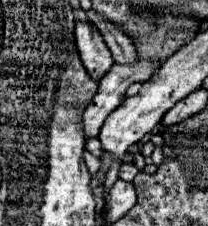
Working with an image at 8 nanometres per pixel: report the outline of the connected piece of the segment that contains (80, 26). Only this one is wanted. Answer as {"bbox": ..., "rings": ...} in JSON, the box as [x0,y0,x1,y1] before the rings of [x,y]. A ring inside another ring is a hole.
{"bbox":[75,23,113,81],"rings":[[[77,23],[75,27],[75,39],[77,39],[77,49],[81,55],[81,61],[91,75],[91,79],[99,81],[103,75],[113,67],[113,57],[109,47],[105,45],[101,33],[93,29],[89,23]]]}

